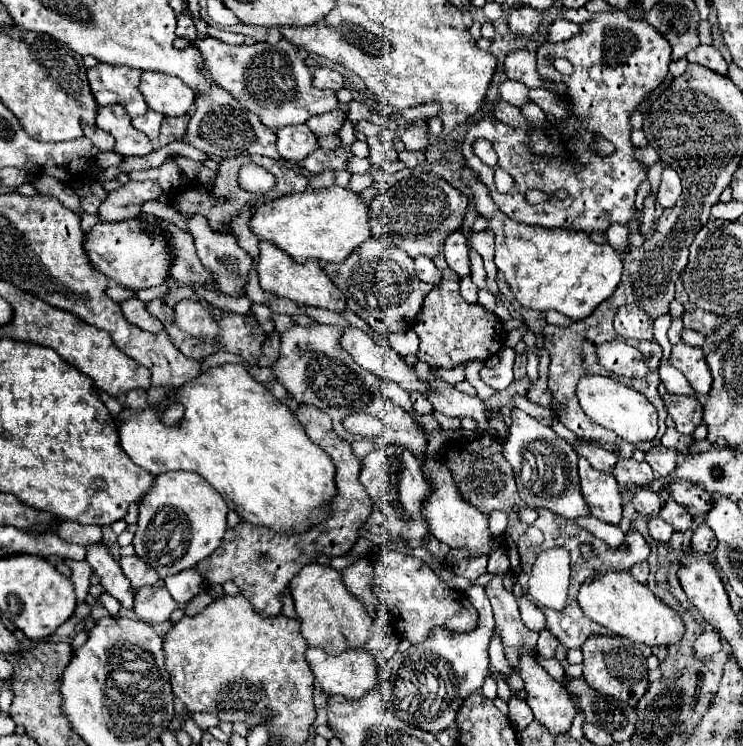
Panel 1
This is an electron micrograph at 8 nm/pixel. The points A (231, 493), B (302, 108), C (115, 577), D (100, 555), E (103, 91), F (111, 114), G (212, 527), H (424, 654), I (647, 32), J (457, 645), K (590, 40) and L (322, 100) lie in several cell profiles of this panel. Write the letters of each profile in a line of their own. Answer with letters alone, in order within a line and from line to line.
A
B L
C D
E
F
G
H J
I K

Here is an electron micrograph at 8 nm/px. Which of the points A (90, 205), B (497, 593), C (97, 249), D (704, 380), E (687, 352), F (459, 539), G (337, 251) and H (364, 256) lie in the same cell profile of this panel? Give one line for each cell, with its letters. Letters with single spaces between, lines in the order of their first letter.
A
B
C
D E
F
G
H

